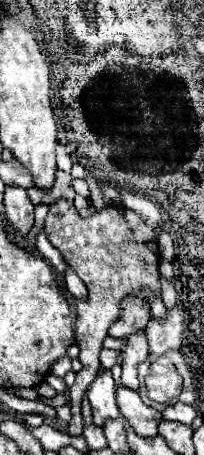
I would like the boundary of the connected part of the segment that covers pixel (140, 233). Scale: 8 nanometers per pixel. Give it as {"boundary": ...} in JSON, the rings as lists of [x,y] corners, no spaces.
{"boundary":[[[60,199],[50,205],[44,231],[50,243],[62,253],[66,263],[74,269],[74,273],[88,287],[88,301],[76,301],[78,305],[78,321],[76,321],[76,345],[80,347],[78,359],[82,361],[82,371],[76,373],[76,381],[68,391],[72,421],[68,427],[68,435],[82,435],[82,415],[80,403],[88,385],[94,381],[100,361],[98,353],[102,349],[102,341],[108,335],[110,325],[118,319],[120,301],[126,295],[142,297],[142,287],[150,287],[160,295],[160,273],[158,273],[158,235],[162,229],[152,229],[144,225],[144,221],[126,207],[106,207],[102,213],[94,213],[88,219],[82,219],[76,213],[72,201]]]}

